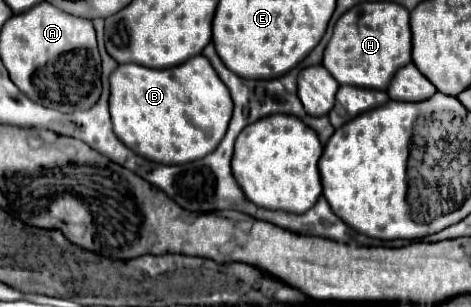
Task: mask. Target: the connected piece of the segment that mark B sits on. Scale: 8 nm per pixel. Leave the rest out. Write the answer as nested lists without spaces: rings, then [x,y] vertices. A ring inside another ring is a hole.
[[[196,55],[186,63],[170,69],[150,69],[136,63],[118,65],[110,75],[110,115],[116,137],[144,159],[154,163],[190,163],[212,153],[226,135],[232,117],[232,99],[226,85],[216,77],[210,61]]]

